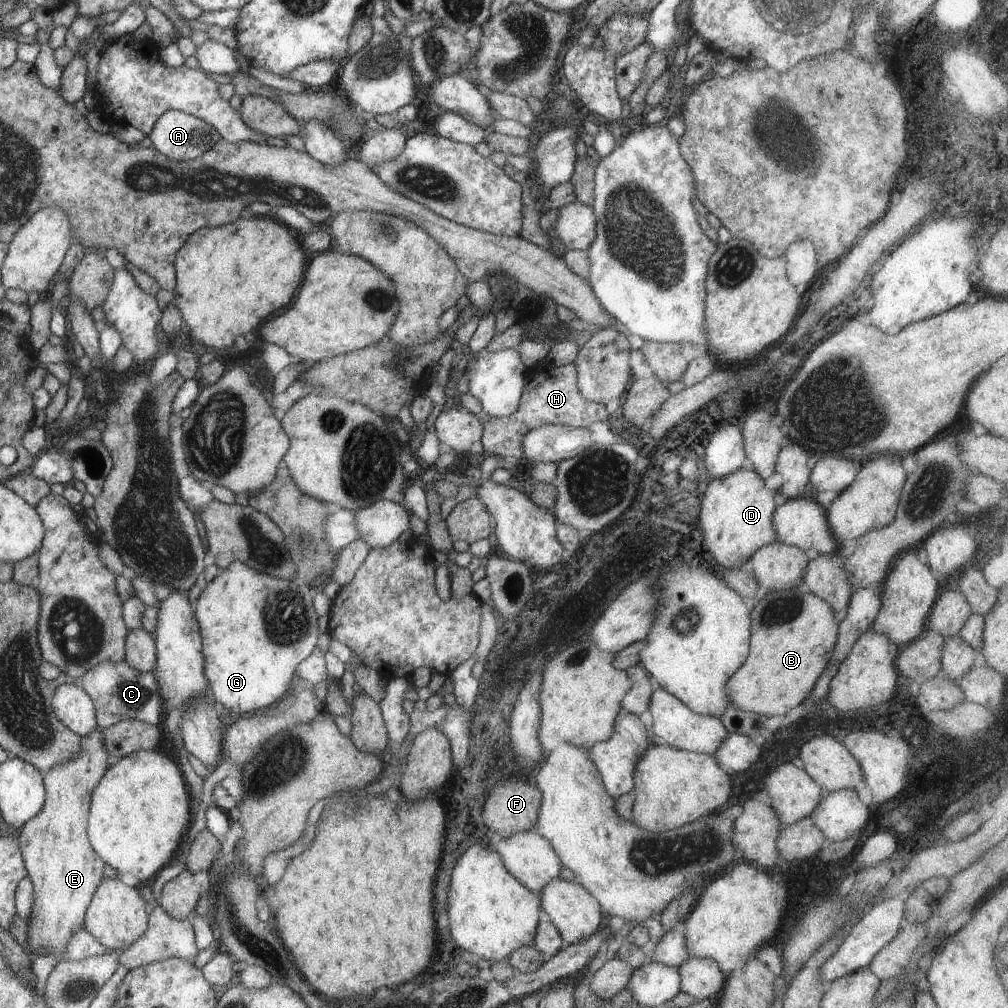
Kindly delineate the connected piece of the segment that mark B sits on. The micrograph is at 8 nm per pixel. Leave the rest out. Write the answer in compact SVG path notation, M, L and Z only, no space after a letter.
M772 591L751 611L746 662L728 679L731 704L740 710L772 717L786 715L804 703L831 659L839 631L832 605L809 591Z

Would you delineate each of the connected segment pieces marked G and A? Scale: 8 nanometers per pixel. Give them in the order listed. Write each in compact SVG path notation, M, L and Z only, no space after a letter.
M235 561L231 565L228 565L225 569L221 569L220 572L215 576L215 578L207 584L206 589L201 593L200 598L198 598L196 602L195 616L198 618L200 632L203 637L205 675L208 676L209 680L209 692L210 694L212 694L215 701L220 702L220 704L224 704L224 706L228 708L228 710L231 710L234 716L242 716L243 714L256 714L256 710L262 710L262 708L268 710L268 706L270 706L270 704L274 705L274 702L276 702L276 700L280 700L280 698L285 698L284 694L288 692L288 688L290 688L290 684L292 684L292 678L294 678L294 672L296 672L297 666L303 660L306 660L306 658L308 658L310 654L314 653L314 648L316 648L316 640L318 640L318 636L320 636L320 630L318 630L318 614L314 612L314 606L312 606L312 596L310 596L310 588L308 588L308 586L304 586L304 582L302 582L302 586L300 586L300 582L294 582L294 580L282 580L282 578L269 575L268 573L256 572L256 569L252 568L252 564L244 564L240 561Z
M167 111L149 135L152 146L173 161L191 161L219 142L219 131L200 117L182 111Z

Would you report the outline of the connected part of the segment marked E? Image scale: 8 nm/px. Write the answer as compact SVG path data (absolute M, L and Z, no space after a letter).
M96 728L90 735L86 735L81 743L81 752L75 758L60 767L45 772L44 780L47 785L47 804L34 819L24 824L17 838L22 849L27 875L33 884L34 902L32 914L29 916L27 928L27 945L32 957L44 950L44 955L54 955L64 960L70 937L77 930L84 929L87 911L91 900L104 880L104 866L106 862L99 856L91 844L88 836L89 812L93 792L99 786L112 760L103 745L103 735L100 728Z

